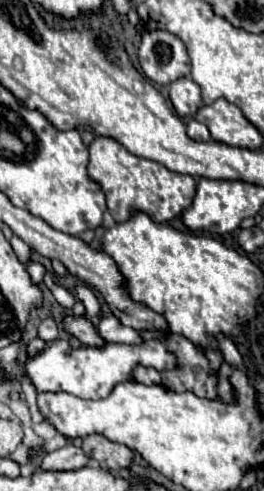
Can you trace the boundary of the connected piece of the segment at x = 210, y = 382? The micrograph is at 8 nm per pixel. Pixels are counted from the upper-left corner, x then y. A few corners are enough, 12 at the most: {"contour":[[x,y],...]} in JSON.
{"contour":[[168,335],[178,369],[162,385],[216,399],[208,359],[182,335]]}

